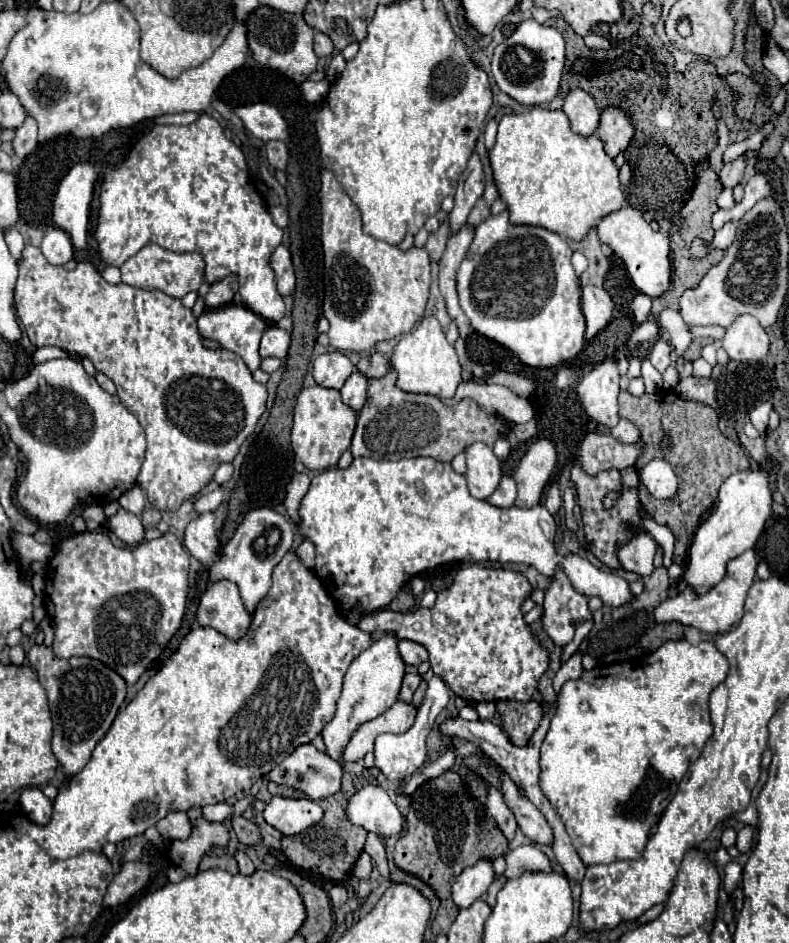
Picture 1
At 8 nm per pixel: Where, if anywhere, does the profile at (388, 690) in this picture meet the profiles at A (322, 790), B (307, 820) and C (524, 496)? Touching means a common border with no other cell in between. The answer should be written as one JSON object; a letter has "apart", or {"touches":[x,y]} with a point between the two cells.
{"A":{"touches":[332,757]},"B":"apart","C":"apart"}

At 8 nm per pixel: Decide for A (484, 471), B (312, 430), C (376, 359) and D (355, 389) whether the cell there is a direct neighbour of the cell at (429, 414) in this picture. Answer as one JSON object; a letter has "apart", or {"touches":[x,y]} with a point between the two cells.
{"A":{"touches":[478,441]},"B":{"touches":[354,431]},"C":{"touches":[380,377]},"D":{"touches":[366,395]}}

